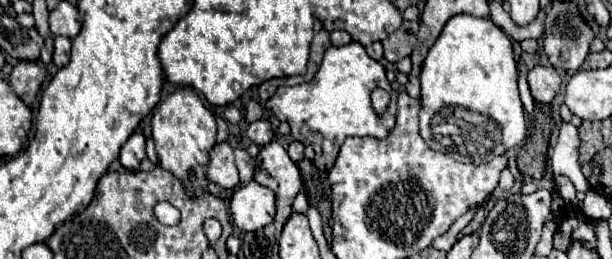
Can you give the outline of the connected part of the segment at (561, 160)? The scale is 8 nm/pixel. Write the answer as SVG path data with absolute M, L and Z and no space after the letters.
M563 121L559 141L557 141L553 157L551 157L553 177L561 177L561 175L569 177L569 181L575 185L577 191L587 191L589 181L583 177L577 159L579 159L579 153L577 153L577 127L573 123Z

